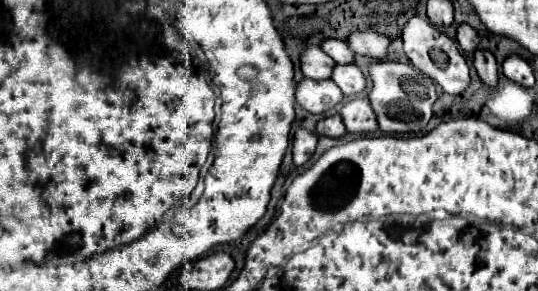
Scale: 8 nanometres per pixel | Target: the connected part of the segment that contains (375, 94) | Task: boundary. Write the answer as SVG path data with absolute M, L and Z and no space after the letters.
M374 61L368 65L372 89L368 93L370 105L378 117L378 125L384 133L416 135L422 133L432 117L432 105L436 101L436 85L420 69L400 61Z

